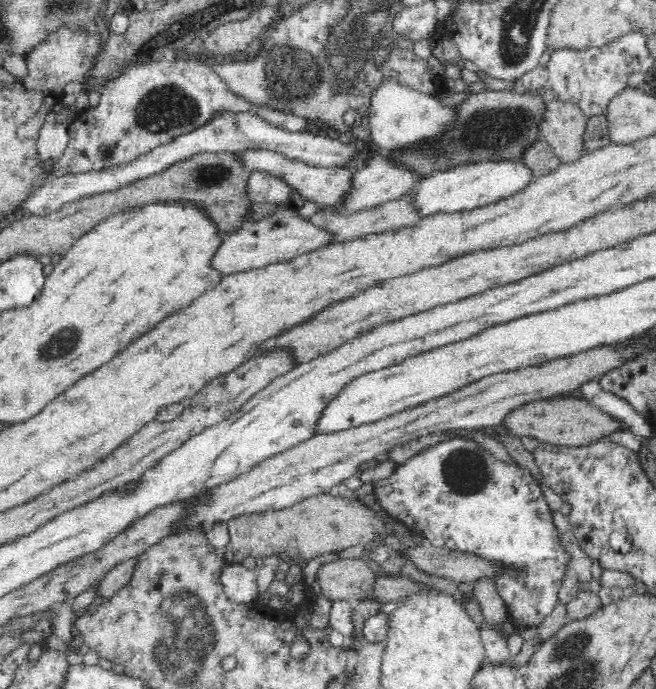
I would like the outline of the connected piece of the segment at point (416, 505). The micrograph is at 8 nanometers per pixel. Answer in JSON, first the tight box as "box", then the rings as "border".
{"box":[375,437,575,627],"border":[[[453,437],[450,440],[420,451],[413,457],[405,460],[404,463],[398,464],[398,468],[394,469],[394,474],[391,474],[389,477],[380,478],[375,483],[375,498],[375,501],[380,504],[380,508],[386,510],[389,516],[408,526],[410,531],[422,534],[427,538],[429,544],[434,544],[434,546],[443,549],[461,550],[468,555],[474,556],[474,558],[482,559],[484,563],[488,563],[498,573],[496,578],[494,578],[494,583],[500,597],[506,603],[508,614],[515,618],[515,622],[517,622],[519,627],[537,627],[554,610],[562,582],[575,557],[572,552],[566,550],[566,546],[562,542],[562,536],[560,536],[560,532],[558,532],[558,528],[554,524],[554,516],[552,516],[551,510],[544,500],[542,491],[534,477],[532,477],[530,470],[521,467],[517,462],[510,464],[510,462],[502,462],[494,458],[490,452],[486,452],[472,440]]]}

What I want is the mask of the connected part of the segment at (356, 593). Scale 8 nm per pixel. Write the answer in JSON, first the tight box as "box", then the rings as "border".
{"box":[316,558,373,602],"border":[[[360,558],[328,560],[316,570],[319,594],[328,602],[363,599],[372,590],[373,580],[368,564]]]}

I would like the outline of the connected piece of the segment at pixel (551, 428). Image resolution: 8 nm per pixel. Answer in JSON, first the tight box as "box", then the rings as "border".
{"box":[496,397,624,446],"border":[[[568,397],[563,399],[538,399],[509,410],[505,417],[496,425],[500,432],[510,436],[533,437],[543,445],[556,444],[580,446],[594,442],[606,436],[613,428],[624,427],[619,421],[612,419],[603,410],[588,404],[584,399]]]}

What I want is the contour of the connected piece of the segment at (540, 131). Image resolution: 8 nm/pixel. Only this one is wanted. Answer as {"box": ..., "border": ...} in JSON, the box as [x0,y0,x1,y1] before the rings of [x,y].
{"box":[536,96,587,163],"border":[[[546,96],[536,134],[542,138],[562,163],[573,163],[584,155],[582,131],[587,118],[573,103]]]}

